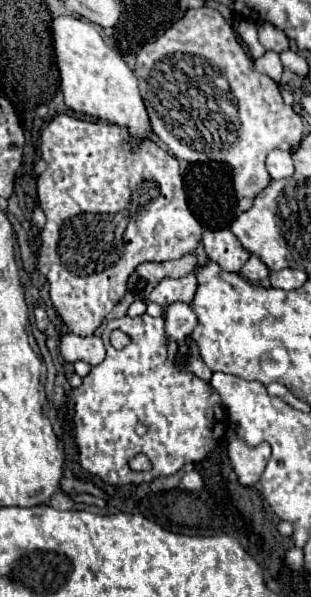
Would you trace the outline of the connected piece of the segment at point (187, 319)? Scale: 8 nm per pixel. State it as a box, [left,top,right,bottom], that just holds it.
[164,301,196,343]

